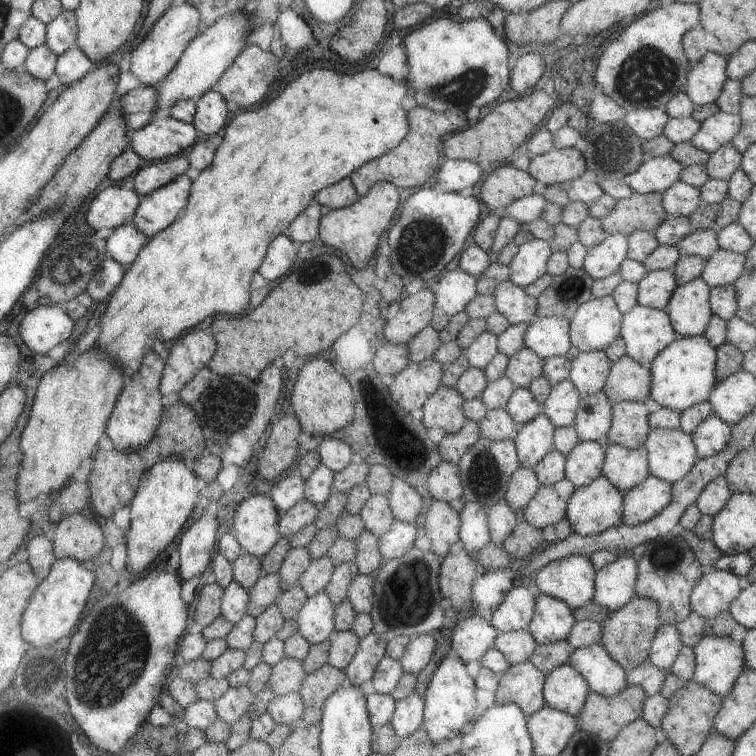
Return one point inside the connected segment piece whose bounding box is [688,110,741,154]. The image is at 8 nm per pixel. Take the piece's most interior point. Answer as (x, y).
(719, 128)

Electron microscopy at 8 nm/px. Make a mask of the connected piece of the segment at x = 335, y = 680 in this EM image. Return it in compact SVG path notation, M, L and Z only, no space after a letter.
M325 664L314 672L305 674L297 694L302 703L302 724L318 724L322 703L345 681L344 673Z

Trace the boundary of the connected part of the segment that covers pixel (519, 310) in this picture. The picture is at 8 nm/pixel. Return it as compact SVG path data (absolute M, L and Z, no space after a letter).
M508 280L500 282L491 295L494 310L502 314L510 325L535 315L535 299L527 296L522 287L515 286Z

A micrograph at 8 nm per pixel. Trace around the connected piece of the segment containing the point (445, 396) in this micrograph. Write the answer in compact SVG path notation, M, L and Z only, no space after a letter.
M439 385L421 406L421 424L424 427L439 427L445 434L457 432L466 421L463 403L464 400L453 387Z

